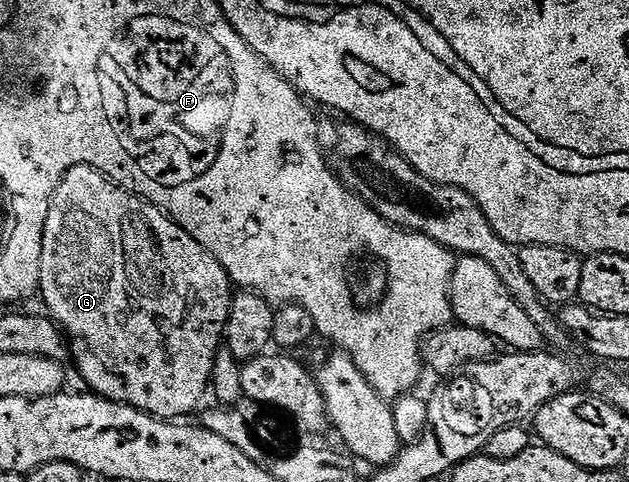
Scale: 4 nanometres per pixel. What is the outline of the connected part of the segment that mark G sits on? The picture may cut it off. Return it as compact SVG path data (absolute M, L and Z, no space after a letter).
M74 167L69 169L63 180L57 185L49 205L49 217L45 221L44 243L41 245L41 277L39 278L38 294L43 295L43 303L47 306L46 314L70 338L75 338L73 343L73 359L75 355L75 367L79 375L88 383L94 394L100 395L102 399L110 399L111 402L128 407L135 407L144 411L147 415L154 415L156 419L168 421L179 421L182 415L191 415L199 407L203 394L208 394L211 387L211 374L215 368L215 356L221 350L224 342L224 331L227 327L227 318L230 316L231 304L233 302L233 280L227 275L227 271L213 258L196 240L191 243L193 237L187 239L190 233L185 228L175 224L174 219L168 214L155 215L151 211L154 203L143 207L147 200L138 194L132 193L126 186L117 184L107 178L97 169L92 167Z

